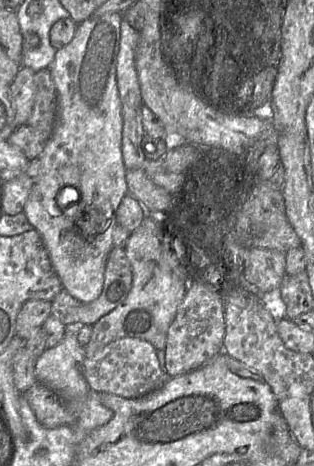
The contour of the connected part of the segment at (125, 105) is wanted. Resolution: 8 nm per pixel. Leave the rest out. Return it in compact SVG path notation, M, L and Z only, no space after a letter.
M122 19L120 24L120 50L117 58L117 85L122 104L123 116L123 139L122 155L126 170L144 168L147 159L142 149L142 140L145 137L145 131L142 121L142 107L144 105L141 95L138 74L135 65L135 50L138 44L139 34L134 28Z

